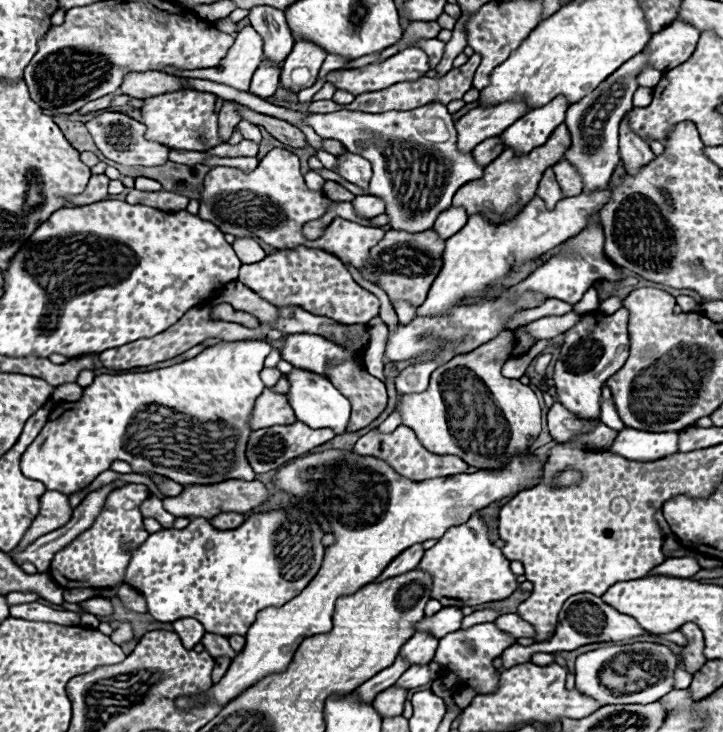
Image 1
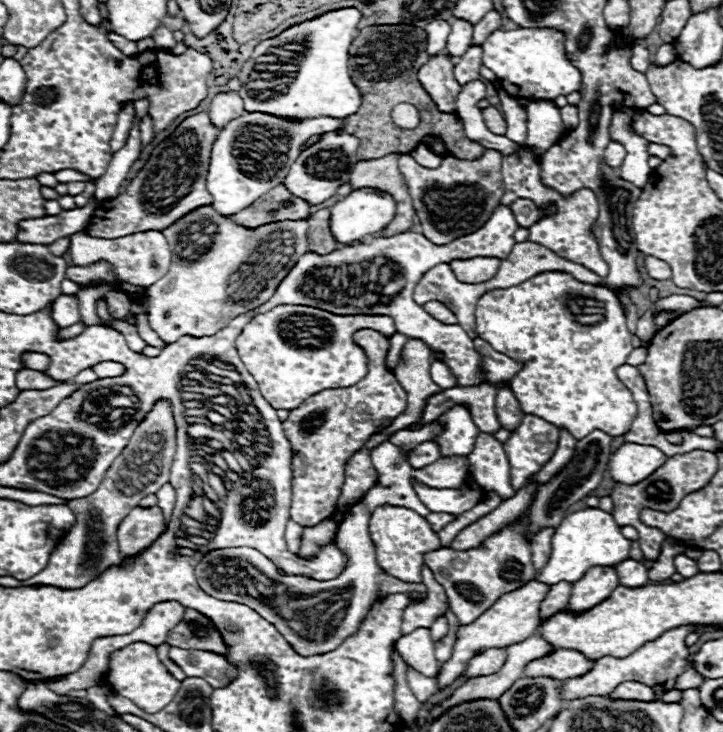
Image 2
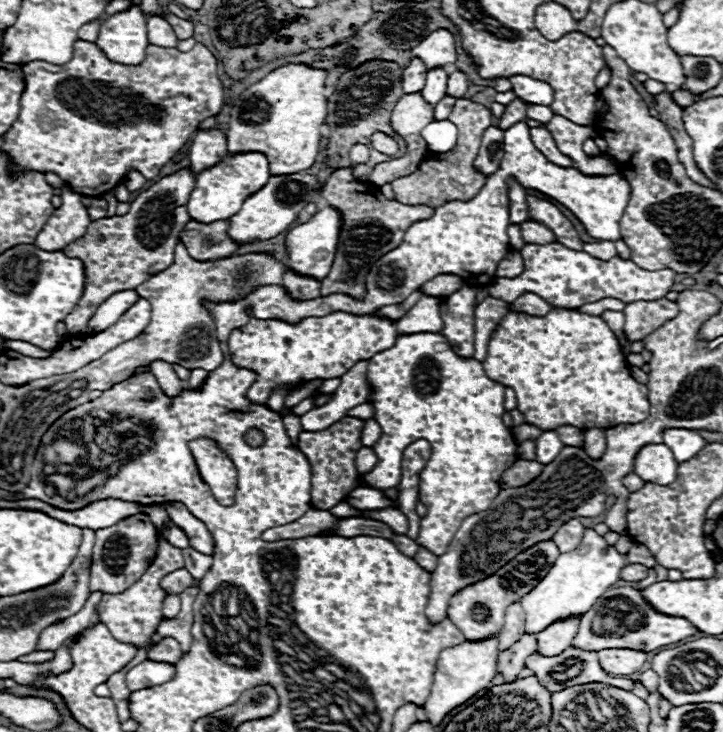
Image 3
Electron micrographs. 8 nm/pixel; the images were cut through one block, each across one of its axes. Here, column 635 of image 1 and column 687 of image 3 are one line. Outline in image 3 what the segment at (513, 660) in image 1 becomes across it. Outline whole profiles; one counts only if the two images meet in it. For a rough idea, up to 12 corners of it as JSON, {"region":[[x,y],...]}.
{"region":[[610,588],[572,644],[652,652],[700,630],[656,612],[638,588]]}

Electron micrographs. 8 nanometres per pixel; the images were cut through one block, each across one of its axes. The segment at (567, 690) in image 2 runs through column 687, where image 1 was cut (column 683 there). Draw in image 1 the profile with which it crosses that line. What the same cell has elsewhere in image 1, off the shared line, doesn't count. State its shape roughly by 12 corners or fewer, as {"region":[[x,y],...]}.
{"region":[[696,624],[680,632],[686,646],[680,652],[680,668],[696,674],[704,664],[704,638]]}

